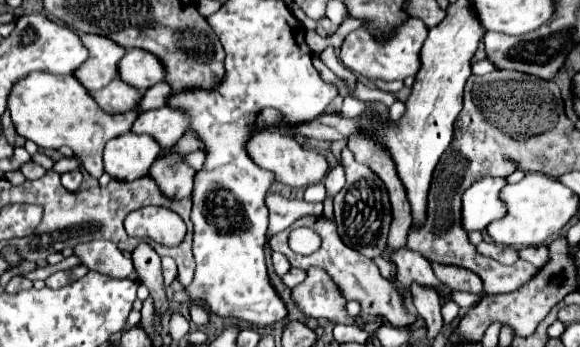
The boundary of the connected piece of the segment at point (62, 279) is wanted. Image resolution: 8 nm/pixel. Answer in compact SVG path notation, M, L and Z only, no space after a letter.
M78 265L78 267L74 267L74 269L58 271L58 273L54 273L54 275L50 275L50 277L46 279L46 287L50 287L50 289L64 287L64 285L68 285L68 283L74 283L76 279L84 277L86 273L88 273L88 269L86 269L86 267L82 267L82 265Z

